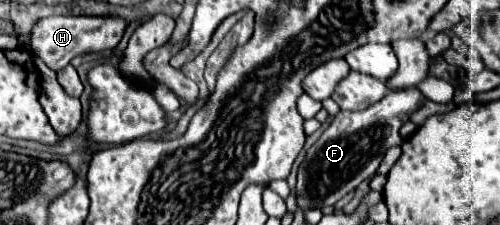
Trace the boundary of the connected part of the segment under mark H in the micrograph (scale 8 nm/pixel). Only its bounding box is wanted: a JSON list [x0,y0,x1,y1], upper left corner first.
[32,16,126,72]

